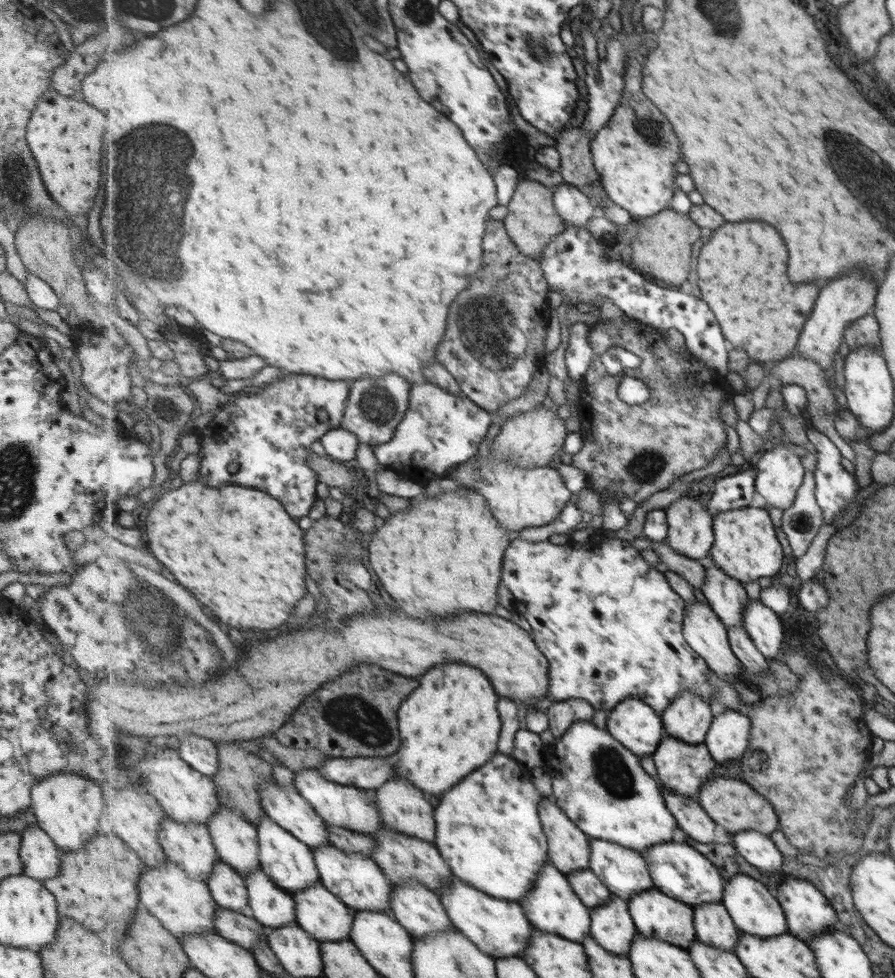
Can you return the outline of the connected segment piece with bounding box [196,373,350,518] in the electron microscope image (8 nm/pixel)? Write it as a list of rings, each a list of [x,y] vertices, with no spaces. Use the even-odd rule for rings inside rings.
[[[288,373],[283,379],[275,379],[261,388],[256,393],[233,396],[233,400],[221,405],[212,420],[196,433],[201,444],[199,474],[203,474],[203,482],[209,486],[237,482],[265,490],[281,500],[291,516],[303,518],[317,502],[320,482],[309,463],[311,444],[333,428],[343,426],[350,395],[349,382],[307,373]],[[319,410],[327,412],[327,421],[319,420]],[[231,462],[241,466],[237,474],[229,470]]]

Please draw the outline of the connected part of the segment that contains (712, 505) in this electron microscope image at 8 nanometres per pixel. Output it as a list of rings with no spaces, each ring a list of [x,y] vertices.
[[[739,469],[734,475],[719,478],[712,483],[712,495],[705,504],[714,518],[726,510],[753,507],[760,503],[756,475],[751,470]]]

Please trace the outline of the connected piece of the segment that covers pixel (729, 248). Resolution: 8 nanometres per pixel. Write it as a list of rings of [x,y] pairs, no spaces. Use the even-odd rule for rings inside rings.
[[[749,220],[723,224],[701,248],[699,286],[717,314],[723,334],[737,348],[745,348],[760,364],[781,360],[793,350],[799,330],[817,298],[815,284],[791,284],[785,276],[787,250],[781,236],[767,222]],[[769,286],[773,294],[769,294]]]

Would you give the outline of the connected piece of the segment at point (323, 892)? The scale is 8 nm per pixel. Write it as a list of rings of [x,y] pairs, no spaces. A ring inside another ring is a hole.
[[[322,881],[293,894],[296,899],[296,922],[321,943],[350,940],[355,911],[336,894],[331,893]]]

